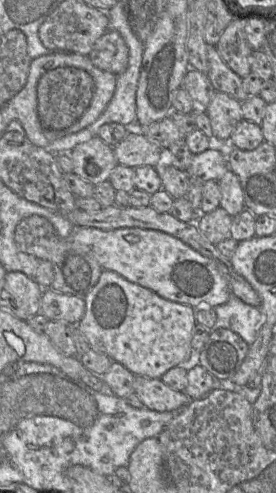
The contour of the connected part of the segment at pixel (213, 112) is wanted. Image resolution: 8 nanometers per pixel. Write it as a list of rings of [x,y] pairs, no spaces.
[[[216,92],[206,111],[213,136],[226,140],[242,121],[241,102],[226,93]]]

